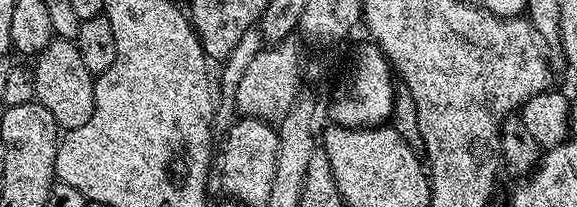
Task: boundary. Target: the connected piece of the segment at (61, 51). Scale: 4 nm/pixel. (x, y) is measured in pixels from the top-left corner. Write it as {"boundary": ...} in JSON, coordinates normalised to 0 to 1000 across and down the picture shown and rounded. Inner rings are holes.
{"boundary":[[[95,179],[92,198],[83,208],[83,227],[76,227],[73,256],[64,261],[61,295],[66,300],[57,300],[55,329],[62,382],[62,478],[66,493],[76,517],[83,517],[83,536],[90,536],[90,575],[101,599],[102,628],[146,614],[146,594],[153,594],[153,575],[159,575],[166,372],[165,357],[153,343],[153,324],[146,324],[146,285],[139,285],[139,246],[130,227],[127,193]]]}

